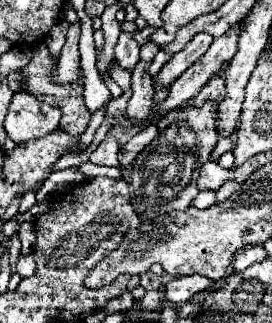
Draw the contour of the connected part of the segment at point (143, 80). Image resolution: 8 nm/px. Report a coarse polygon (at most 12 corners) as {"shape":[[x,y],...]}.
{"shape":[[146,42],[132,70],[132,96],[126,114],[140,124],[152,106],[148,68],[158,44]]}

